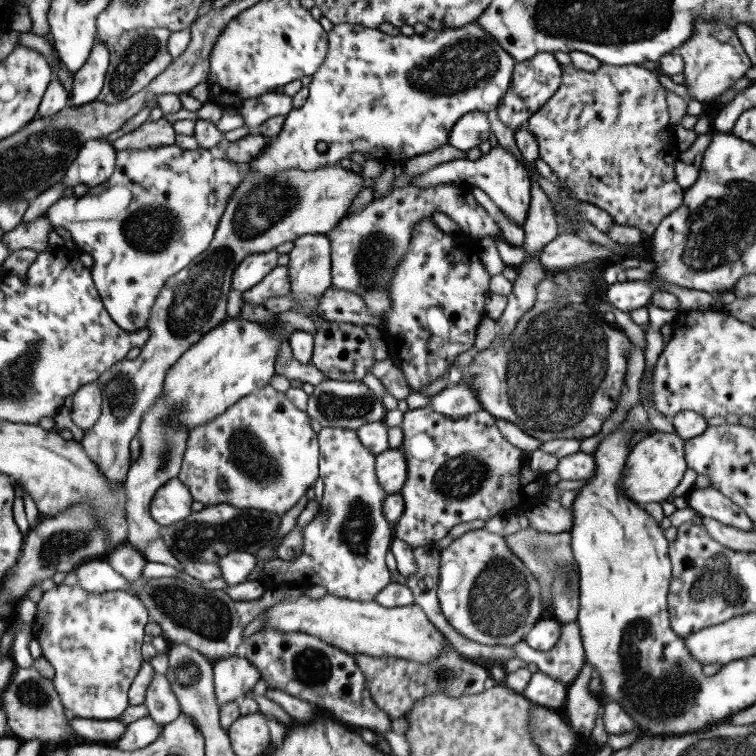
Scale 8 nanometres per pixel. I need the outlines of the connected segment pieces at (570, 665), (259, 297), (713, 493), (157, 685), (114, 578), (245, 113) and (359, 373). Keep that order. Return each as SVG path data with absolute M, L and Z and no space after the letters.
M576 621L560 623L560 626L561 633L557 637L557 643L551 649L535 651L527 644L517 642L512 645L513 656L523 662L535 664L539 672L569 685L581 671L584 650Z
M275 265L257 285L242 292L242 300L257 307L263 306L263 301L271 297L281 297L289 294L289 273L287 267Z
M693 486L684 497L687 506L701 517L712 518L742 531L753 531L747 514L713 488Z
M155 672L145 687L142 704L151 720L161 726L173 721L181 712L166 675Z
M99 557L99 560L87 560L77 566L74 571L76 584L87 593L123 590L137 597L137 592L129 588L127 580L109 567L103 557Z
M280 90L263 93L240 103L237 112L245 120L249 134L257 132L257 126L272 116L285 116L291 109L292 97Z
M321 320L312 335L312 341L311 364L328 379L353 382L371 373L371 366L376 360L365 328L345 322Z

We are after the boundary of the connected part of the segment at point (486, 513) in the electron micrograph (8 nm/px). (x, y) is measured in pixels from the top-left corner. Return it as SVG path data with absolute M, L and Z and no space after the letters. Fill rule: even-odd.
M429 406L411 409L402 414L399 428L403 433L403 440L399 448L407 462L407 481L399 492L403 498L403 510L395 521L392 537L403 540L412 550L433 546L455 524L469 520L486 521L501 510L506 517L525 516L533 505L547 500L543 496L543 489L547 486L547 473L533 470L529 466L530 454L509 444L495 427L495 422L493 416L481 409L457 419L432 412Z

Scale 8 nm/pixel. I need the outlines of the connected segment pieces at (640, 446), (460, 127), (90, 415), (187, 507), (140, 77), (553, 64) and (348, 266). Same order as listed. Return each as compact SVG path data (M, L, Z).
M653 432L642 437L632 447L626 459L626 466L622 473L622 490L631 501L640 506L648 502L661 503L679 484L683 472L687 470L684 462L684 440L677 434L667 432Z
M467 112L451 126L446 143L460 151L476 150L481 142L487 140L489 132L489 123L484 112Z
M96 381L83 384L71 395L68 409L71 422L85 432L95 424L100 416L101 389Z
M177 478L170 479L151 498L149 514L159 526L169 526L192 512L192 501L190 492L181 482Z
M139 28L123 32L114 42L107 44L109 64L101 91L95 100L113 104L126 99L129 95L145 89L155 76L158 76L172 61L167 52L167 37L171 30L167 28Z
M538 52L531 58L516 61L509 88L507 88L503 98L495 108L499 122L514 131L523 122L526 122L535 111L543 106L543 103L547 102L547 99L555 93L555 89L559 87L560 66L553 54L548 52Z
M443 183L431 187L402 186L379 199L371 200L360 209L345 216L327 235L330 244L331 286L357 294L369 308L371 316L379 318L391 312L391 301L387 295L389 278L407 252L413 226L422 219L431 221L433 212L439 212L449 217L462 235L470 238L498 238L500 234L496 223L470 193L469 185L462 183Z

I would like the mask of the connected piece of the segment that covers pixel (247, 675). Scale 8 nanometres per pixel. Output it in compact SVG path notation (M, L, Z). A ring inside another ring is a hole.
M241 654L221 657L212 662L212 681L215 695L215 703L221 709L221 705L227 702L237 702L237 699L245 693L251 691L251 687L259 680L257 667L251 661L245 659Z

